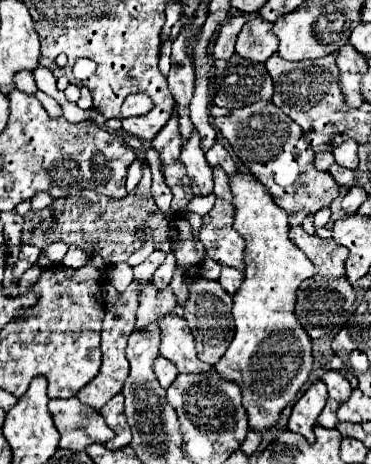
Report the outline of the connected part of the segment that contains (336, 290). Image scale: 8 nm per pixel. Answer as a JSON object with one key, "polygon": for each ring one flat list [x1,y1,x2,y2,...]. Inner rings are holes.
{"polygon":[[289,227,289,239,309,257,309,261,317,267,317,275,303,281,299,295,297,295,297,307,295,313,301,321,301,325,307,329,311,339,319,339,325,335,333,335,335,329,339,329,341,319,351,311,355,303,355,289,345,277,345,259,349,255,347,247,335,243,333,239,321,239,317,235,307,235,303,227]]}

